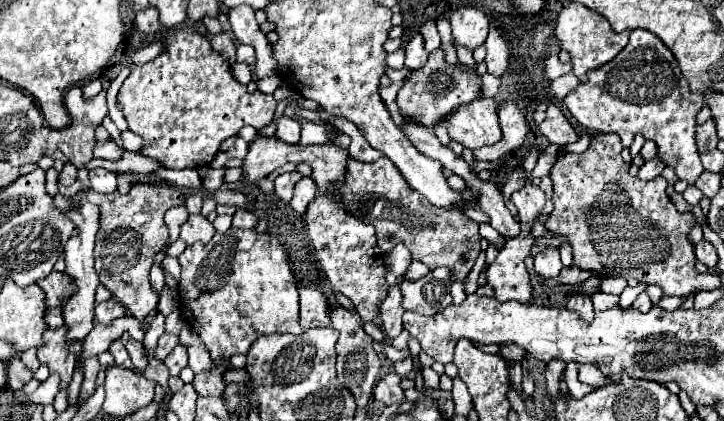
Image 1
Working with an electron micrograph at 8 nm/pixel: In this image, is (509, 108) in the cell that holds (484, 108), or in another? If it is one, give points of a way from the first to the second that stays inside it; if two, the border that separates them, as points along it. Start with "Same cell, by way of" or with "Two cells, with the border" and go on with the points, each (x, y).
Two cells, with the border (473, 150), (481, 149), (485, 146), (495, 145), (502, 138), (502, 132), (499, 126), (499, 115), (497, 112), (498, 109)

